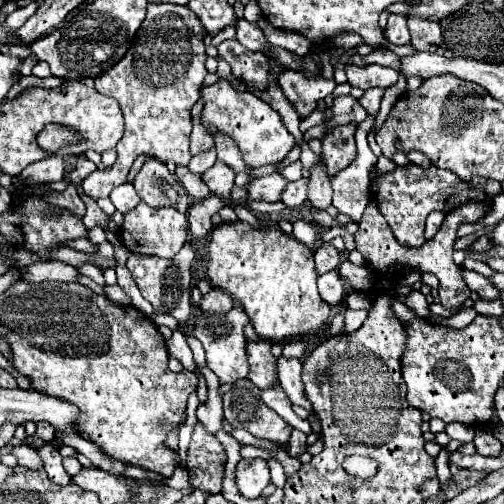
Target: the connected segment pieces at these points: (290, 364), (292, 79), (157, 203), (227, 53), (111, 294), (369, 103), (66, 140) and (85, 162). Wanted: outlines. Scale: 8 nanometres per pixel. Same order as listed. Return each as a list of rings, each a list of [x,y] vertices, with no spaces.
[[[280,358],[278,360],[278,378],[280,378],[280,386],[286,392],[286,396],[290,398],[292,404],[306,408],[308,412],[314,412],[312,402],[306,398],[304,392],[304,384],[300,378],[302,372],[302,364],[298,358]]]
[[[284,70],[278,76],[278,82],[280,82],[286,98],[294,104],[300,118],[306,118],[316,108],[316,102],[320,98],[326,98],[328,94],[332,94],[332,90],[336,88],[334,80],[328,80],[324,76],[308,78],[294,70]]]
[[[146,160],[132,184],[138,196],[152,208],[170,206],[178,212],[186,212],[190,206],[190,196],[164,162]]]
[[[226,40],[218,46],[218,56],[228,60],[236,78],[240,78],[242,82],[250,82],[256,88],[266,88],[268,58],[262,52],[252,52],[238,40]]]
[[[104,285],[104,291],[106,296],[117,303],[120,303],[122,305],[129,305],[131,303],[131,299],[126,295],[124,290],[118,285]]]
[[[370,88],[370,90],[364,90],[364,94],[362,94],[362,98],[358,100],[360,102],[360,106],[376,120],[376,116],[378,116],[378,110],[380,110],[380,100],[382,100],[382,94],[384,94],[384,90],[380,90],[380,88]]]
[[[46,124],[44,130],[36,138],[40,150],[46,154],[56,154],[66,146],[76,146],[82,144],[82,136],[78,130],[72,130],[72,126],[64,124]]]
[[[68,156],[68,158],[66,158],[66,170],[68,170],[68,168],[72,168],[70,174],[68,174],[70,182],[72,182],[72,184],[80,184],[80,182],[82,182],[90,172],[94,172],[98,166],[96,166],[94,162],[90,162],[88,158]]]

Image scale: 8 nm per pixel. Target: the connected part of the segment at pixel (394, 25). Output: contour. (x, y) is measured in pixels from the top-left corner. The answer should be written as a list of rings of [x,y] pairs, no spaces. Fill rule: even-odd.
[[[390,14],[384,34],[386,34],[388,42],[392,42],[392,44],[408,44],[410,42],[410,30],[408,30],[406,18],[402,14]]]

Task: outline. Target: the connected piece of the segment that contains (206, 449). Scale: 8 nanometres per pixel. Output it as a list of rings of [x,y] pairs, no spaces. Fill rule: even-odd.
[[[202,424],[194,428],[186,462],[192,486],[200,486],[210,494],[222,490],[222,472],[226,464],[226,454],[216,436],[208,434],[202,428]]]

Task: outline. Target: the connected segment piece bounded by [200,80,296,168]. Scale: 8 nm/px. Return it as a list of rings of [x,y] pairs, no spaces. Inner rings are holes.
[[[218,80],[212,86],[204,86],[200,90],[200,98],[204,100],[204,108],[200,114],[200,122],[210,136],[226,134],[230,136],[246,162],[248,168],[260,168],[266,164],[278,164],[286,158],[286,154],[294,146],[294,136],[286,130],[280,114],[262,98],[252,92],[238,92],[230,82]]]

